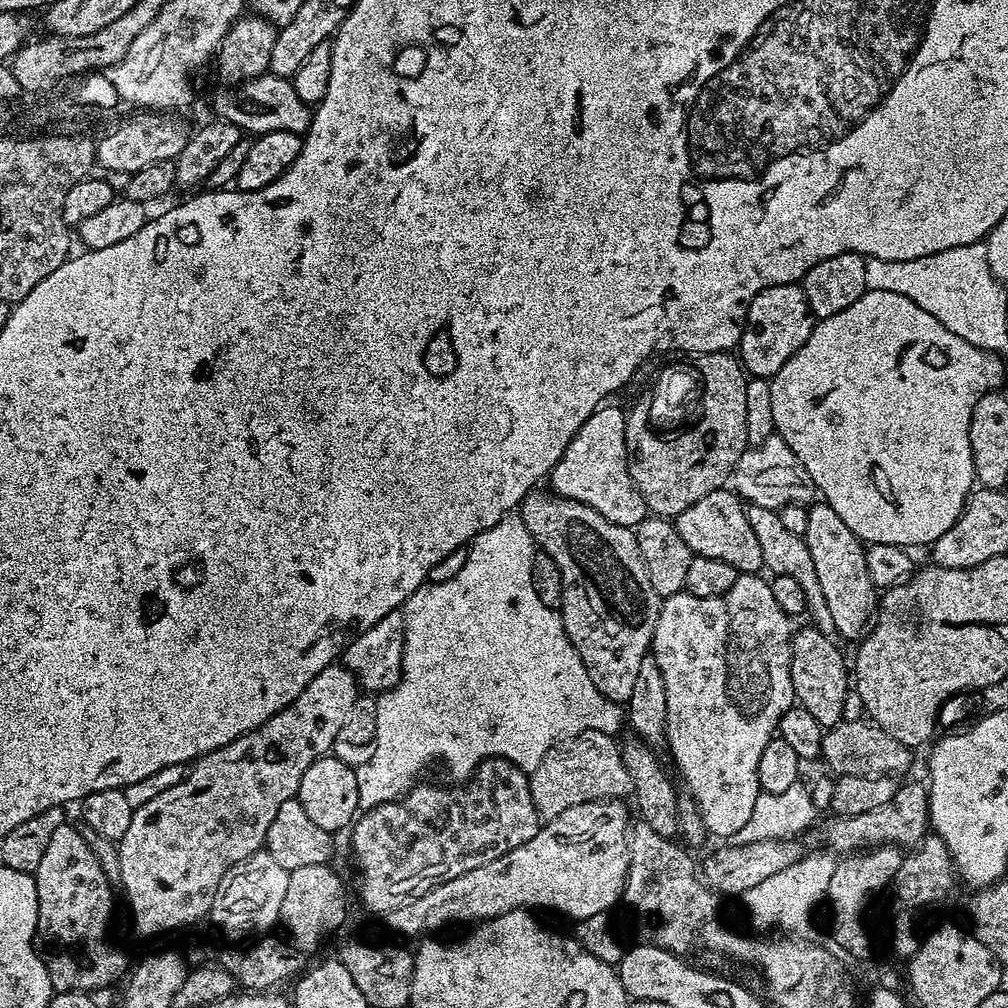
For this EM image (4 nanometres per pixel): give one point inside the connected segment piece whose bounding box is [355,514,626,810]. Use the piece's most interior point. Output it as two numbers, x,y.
487,672

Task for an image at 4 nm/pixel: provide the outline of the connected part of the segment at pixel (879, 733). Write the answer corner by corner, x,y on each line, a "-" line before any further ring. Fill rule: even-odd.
846,718
835,724
832,728
827,729
821,735
821,759
834,770
835,775
848,777
878,777
878,776
899,776
904,773
912,762
913,753
904,743
895,741
886,734
885,731
875,724
863,720
851,720

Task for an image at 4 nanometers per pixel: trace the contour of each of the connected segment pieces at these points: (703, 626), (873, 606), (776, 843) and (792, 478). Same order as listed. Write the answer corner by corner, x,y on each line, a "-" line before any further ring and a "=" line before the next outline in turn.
760,574
737,575
734,586
726,590
726,594
714,598
698,598
689,592
679,592
673,596
663,597
658,614
658,622
654,626
652,635
652,647
650,655
656,660
658,668
662,672
662,679
666,688
666,748
672,751
672,760
684,779
684,784
689,788
690,796
696,803
701,820
707,831
712,836
728,836
734,838
754,810
754,802
760,797
760,783
758,782
758,761
762,758
762,750
777,735
781,718
793,707
796,695
794,694
794,682
790,678
790,654
792,653
792,633
794,624
790,617
778,606
774,598
774,590
767,579
763,580
=
816,502
807,509
808,521
802,527
806,550
814,561
814,571
818,574
818,586
826,597
826,606
834,618
837,637
845,636
853,642
859,641
867,633
878,607
878,589
866,570
866,548
854,530
834,514
832,507
=
797,839
763,840
749,844
729,843
729,848
720,848
713,856
708,856
698,868
699,879
706,887
721,897
743,897
752,888
757,888
762,882
773,881
780,873
796,864
802,858
802,850
=
775,434
766,438
766,442
751,445
745,450
742,458
738,458
738,466
732,471
731,483
741,500
773,510
784,510
787,504
808,506
818,496
810,474
806,474
806,466
798,462
794,450
786,446
784,439

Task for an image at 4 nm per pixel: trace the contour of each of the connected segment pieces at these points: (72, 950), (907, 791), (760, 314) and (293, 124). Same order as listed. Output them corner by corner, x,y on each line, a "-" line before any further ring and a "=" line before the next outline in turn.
66,822
54,830
50,843
46,845
46,854
42,854
42,862
38,862
36,889
38,890
38,922
36,932
44,935
56,947
56,953
47,957
46,963
50,982
56,992
87,992
96,994
99,988
108,988
120,975
123,977
124,956
108,941
108,923
112,920
112,892
114,885
102,872
98,858
86,846
79,827
=
901,783
894,798
890,798
890,802
885,802
883,806
878,806
878,810
870,810
870,814
832,818
824,828
824,840
829,844
827,847
836,854
851,854
881,846
899,846
908,850
924,839
929,828
927,787
923,783
=
799,283
779,284
762,290
748,303
744,329
738,345
738,359
752,378
771,378
810,338
814,317
=
267,71
264,75
246,80
242,84
229,87
228,92
220,92
212,100
212,108
221,121
236,124
241,130
256,136
265,136
267,132
286,130
287,132
308,131
312,124
313,109
294,90
291,79
286,76
275,76

